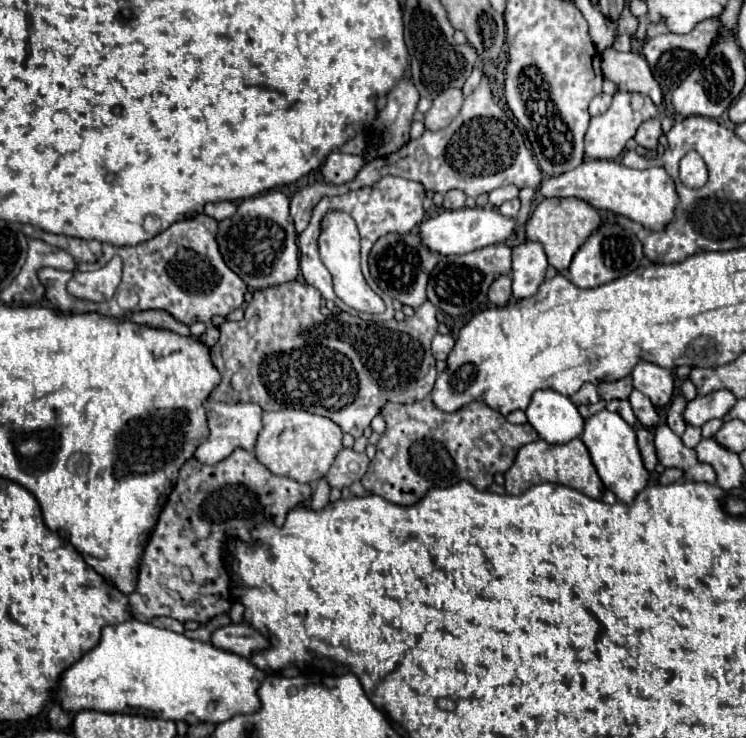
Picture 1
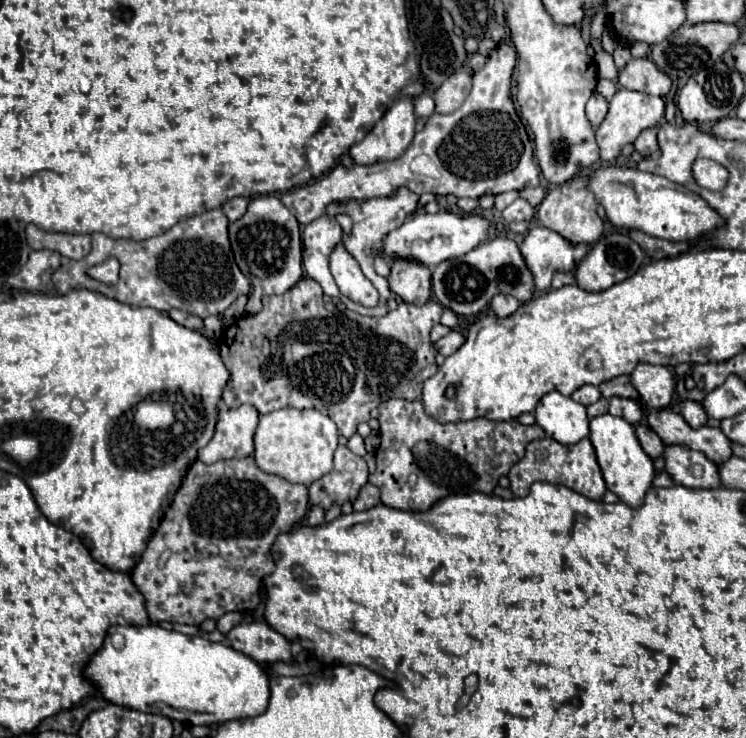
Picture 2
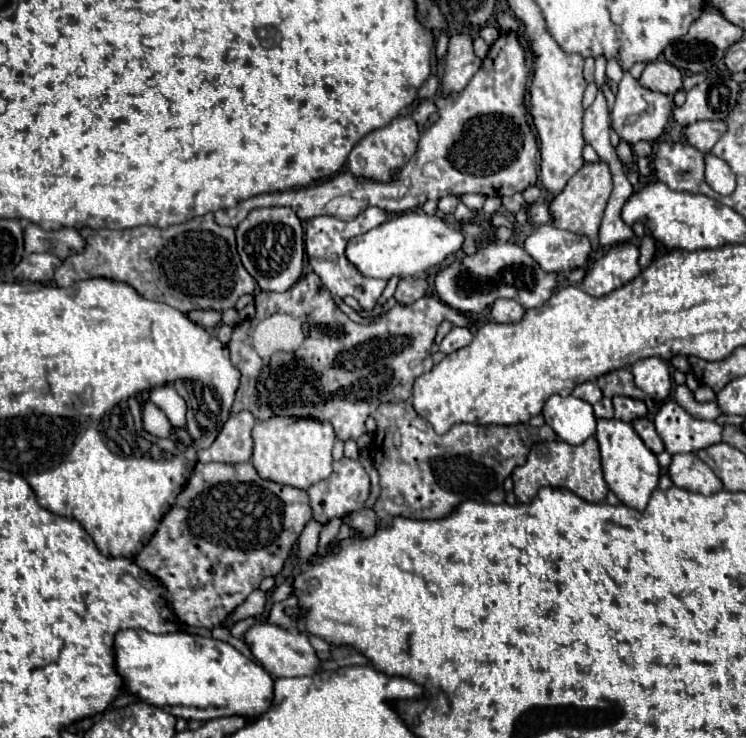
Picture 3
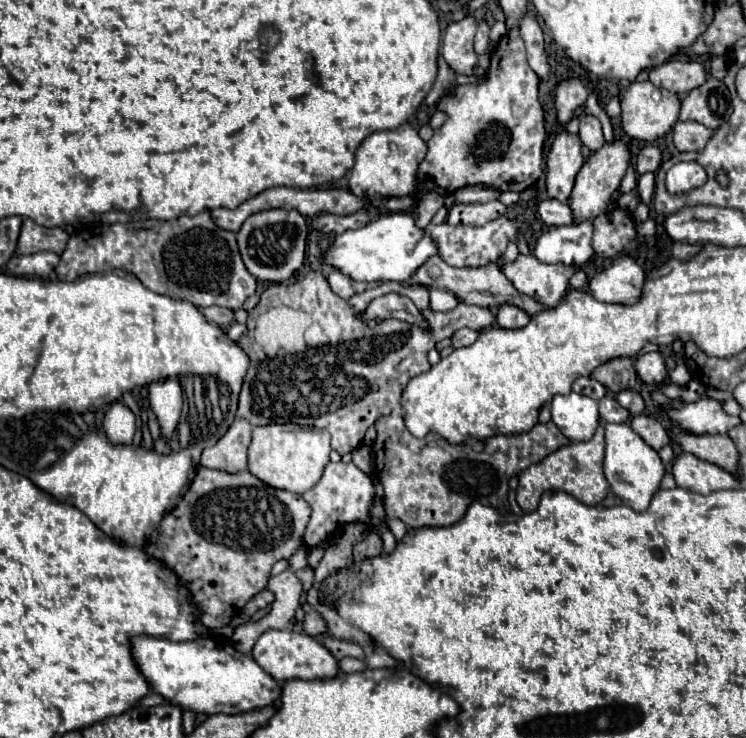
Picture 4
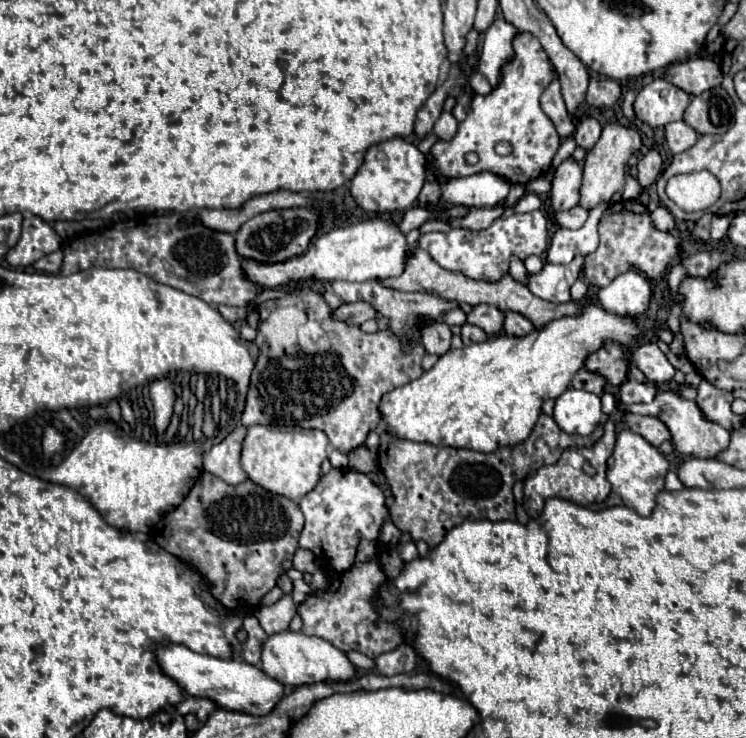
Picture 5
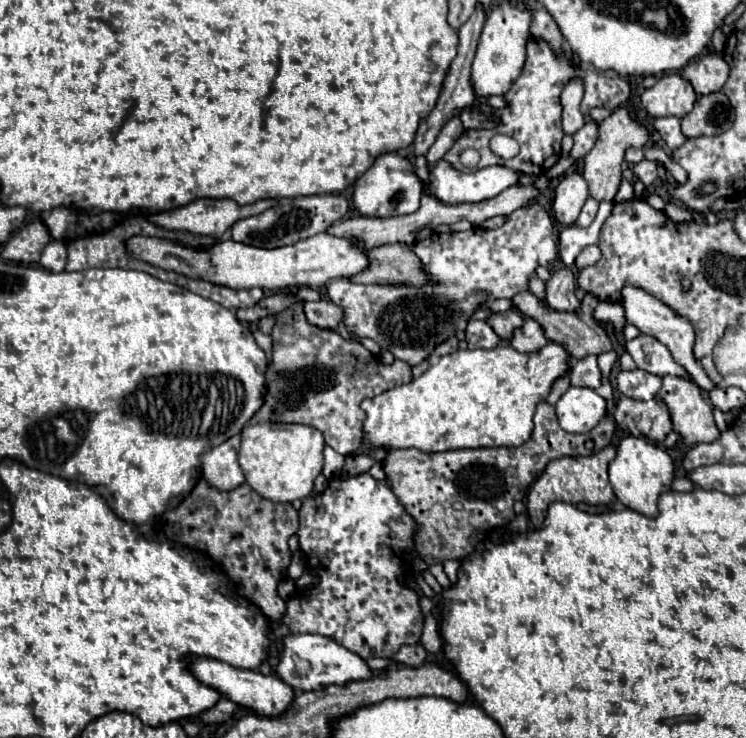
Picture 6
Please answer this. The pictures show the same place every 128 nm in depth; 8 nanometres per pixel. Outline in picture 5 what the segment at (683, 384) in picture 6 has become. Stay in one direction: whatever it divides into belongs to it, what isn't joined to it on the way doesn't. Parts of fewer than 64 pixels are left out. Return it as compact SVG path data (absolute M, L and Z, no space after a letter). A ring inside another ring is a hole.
M664 390L660 394L656 394L656 398L650 404L618 404L618 408L622 412L632 412L632 414L644 414L644 416L656 416L658 420L662 420L672 436L672 444L680 454L690 454L694 458L716 458L724 448L728 448L728 440L730 440L730 432L724 430L722 426L708 422L704 418L704 414L700 412L700 408L696 406L696 402L692 400L684 400L680 398L674 390Z

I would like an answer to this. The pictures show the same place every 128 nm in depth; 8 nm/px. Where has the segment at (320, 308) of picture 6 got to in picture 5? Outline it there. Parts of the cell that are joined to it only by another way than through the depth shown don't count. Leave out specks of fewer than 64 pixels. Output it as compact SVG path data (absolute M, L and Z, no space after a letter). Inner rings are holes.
M354 302L354 304L344 304L338 310L334 310L334 316L346 324L360 326L362 322L376 318L376 310L368 302Z

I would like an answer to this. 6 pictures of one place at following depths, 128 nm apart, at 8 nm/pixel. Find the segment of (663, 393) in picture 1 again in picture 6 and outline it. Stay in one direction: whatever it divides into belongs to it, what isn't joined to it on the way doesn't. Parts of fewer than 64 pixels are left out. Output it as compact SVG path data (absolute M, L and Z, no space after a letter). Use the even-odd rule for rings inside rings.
M638 336L626 344L628 354L634 358L636 366L644 372L650 372L654 376L684 376L688 378L688 372L680 364L674 362L672 354L664 344L660 344L654 336Z

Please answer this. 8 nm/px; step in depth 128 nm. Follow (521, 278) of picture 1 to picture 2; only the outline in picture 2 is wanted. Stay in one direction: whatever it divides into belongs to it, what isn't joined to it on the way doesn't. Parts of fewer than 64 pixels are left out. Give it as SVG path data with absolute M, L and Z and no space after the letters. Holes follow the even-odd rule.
M532 226L520 244L520 252L528 270L534 278L534 290L544 292L550 288L554 272L574 270L576 264L584 258L588 246L570 244L558 232L552 232L542 226Z

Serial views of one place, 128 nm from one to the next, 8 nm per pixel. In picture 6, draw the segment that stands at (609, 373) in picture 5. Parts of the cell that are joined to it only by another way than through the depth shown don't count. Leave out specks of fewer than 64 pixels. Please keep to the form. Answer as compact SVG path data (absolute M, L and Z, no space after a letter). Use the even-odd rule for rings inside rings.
M388 244L368 250L370 266L352 276L358 284L428 284L420 258L406 244ZM524 290L524 292L516 294L516 296L512 298L512 302L514 302L514 308L516 308L518 312L522 312L526 318L536 320L536 322L542 326L544 336L546 336L548 340L554 340L554 342L562 344L562 346L570 352L570 356L572 356L574 360L582 360L584 356L600 356L602 352L612 350L612 342L610 342L606 330L604 330L604 328L594 320L594 316L592 316L594 308L596 308L598 302L600 302L600 300L598 300L596 296L592 296L592 294L586 294L586 296L582 298L582 302L580 302L580 312L556 312L556 310L544 306L544 302L542 302L540 298L536 298L530 290Z

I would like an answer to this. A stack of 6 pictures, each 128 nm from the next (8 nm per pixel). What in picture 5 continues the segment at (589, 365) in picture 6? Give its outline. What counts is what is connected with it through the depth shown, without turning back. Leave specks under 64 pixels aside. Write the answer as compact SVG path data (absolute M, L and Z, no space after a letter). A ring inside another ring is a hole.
M582 368L574 380L572 380L572 388L580 388L580 390L588 390L596 396L602 396L604 394L604 386L606 386L606 380L600 376L600 374L594 374L594 372L588 372L586 368Z

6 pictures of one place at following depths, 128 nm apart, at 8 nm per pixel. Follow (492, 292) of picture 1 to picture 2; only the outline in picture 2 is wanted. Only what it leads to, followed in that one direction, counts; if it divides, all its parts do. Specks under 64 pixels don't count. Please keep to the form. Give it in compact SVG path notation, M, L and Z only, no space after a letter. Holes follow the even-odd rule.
M496 294L490 302L490 308L494 310L494 314L502 316L502 318L516 312L518 306L520 306L520 302L514 296L508 296L508 294Z

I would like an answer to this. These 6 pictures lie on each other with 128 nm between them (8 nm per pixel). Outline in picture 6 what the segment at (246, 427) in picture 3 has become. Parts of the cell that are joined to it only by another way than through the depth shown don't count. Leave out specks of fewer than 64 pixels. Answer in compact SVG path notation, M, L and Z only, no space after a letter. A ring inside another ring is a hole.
M232 436L224 444L200 456L202 474L210 486L218 490L232 490L244 484L244 472L238 464L238 448L240 436Z

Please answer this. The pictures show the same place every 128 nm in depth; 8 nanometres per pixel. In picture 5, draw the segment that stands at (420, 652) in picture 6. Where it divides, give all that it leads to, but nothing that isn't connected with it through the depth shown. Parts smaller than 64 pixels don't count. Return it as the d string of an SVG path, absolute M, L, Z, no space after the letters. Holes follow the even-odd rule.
M400 644L396 650L380 654L374 658L376 672L382 676L394 676L394 674L414 674L418 664L418 654L412 646Z

